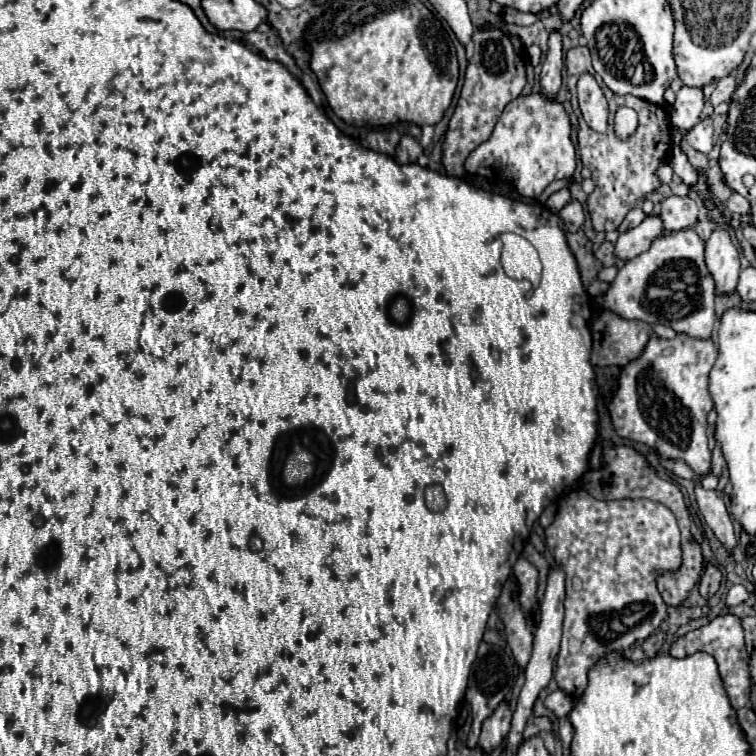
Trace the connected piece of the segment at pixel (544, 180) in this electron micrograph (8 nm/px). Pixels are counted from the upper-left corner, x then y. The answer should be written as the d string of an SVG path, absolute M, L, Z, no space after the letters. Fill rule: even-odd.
M529 94L511 100L491 138L478 146L465 160L465 170L488 179L509 180L525 198L539 198L555 180L571 178L575 172L575 148L571 142L571 124L559 102L549 102L543 94Z

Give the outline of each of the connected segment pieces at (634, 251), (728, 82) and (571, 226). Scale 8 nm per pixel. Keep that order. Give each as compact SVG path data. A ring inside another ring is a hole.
M647 216L637 228L631 228L629 232L619 236L615 244L615 256L619 260L631 260L643 254L661 232L663 232L663 224L659 216Z
M733 74L721 78L721 80L717 82L713 94L711 94L711 104L717 106L717 104L721 104L721 102L731 102L731 96L733 96L735 88L737 88L737 80L735 80Z
M569 202L569 204L559 212L559 216L561 216L561 220L565 222L565 228L567 228L569 232L577 232L577 230L583 226L583 220L585 220L583 208L581 208L579 202Z

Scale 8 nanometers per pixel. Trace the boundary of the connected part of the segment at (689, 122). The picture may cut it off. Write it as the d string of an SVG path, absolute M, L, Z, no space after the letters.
M683 86L677 92L677 100L673 104L675 112L671 116L673 126L681 128L681 130L691 130L691 126L695 126L701 118L705 106L705 96L701 88L691 88L691 86Z

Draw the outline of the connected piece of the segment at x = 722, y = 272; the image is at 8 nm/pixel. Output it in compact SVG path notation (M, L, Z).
M707 202L707 208L711 216L715 218L717 230L711 234L711 238L705 242L705 262L707 268L715 280L715 288L719 296L733 294L737 290L739 280L739 252L731 244L729 234L723 230L723 222L729 222L727 214L721 214L713 202Z

